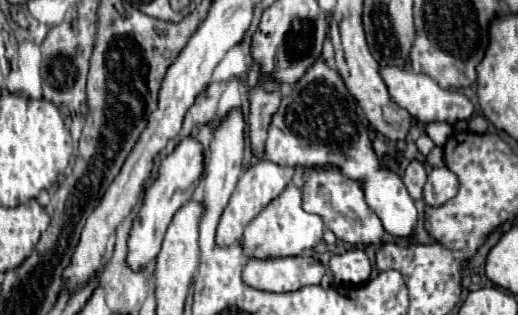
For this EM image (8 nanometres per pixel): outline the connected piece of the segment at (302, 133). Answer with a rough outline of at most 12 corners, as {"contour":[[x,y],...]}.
{"contour":[[317,61],[281,99],[265,155],[363,181],[387,233],[415,201],[381,167],[337,71]]}

